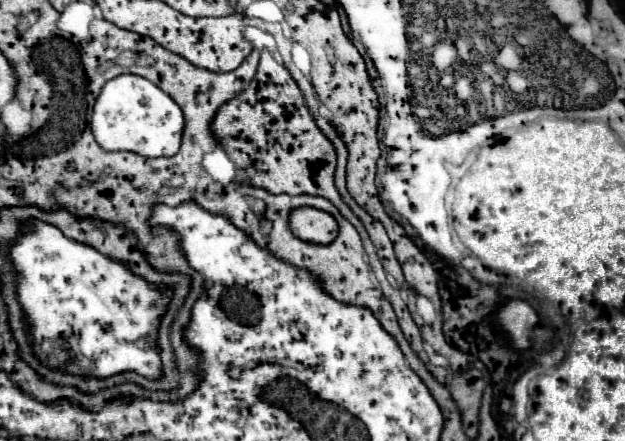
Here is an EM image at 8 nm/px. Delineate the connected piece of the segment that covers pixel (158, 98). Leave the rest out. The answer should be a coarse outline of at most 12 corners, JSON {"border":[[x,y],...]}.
{"border":[[142,76],[98,94],[90,126],[104,150],[150,156],[178,144],[180,106]]}

